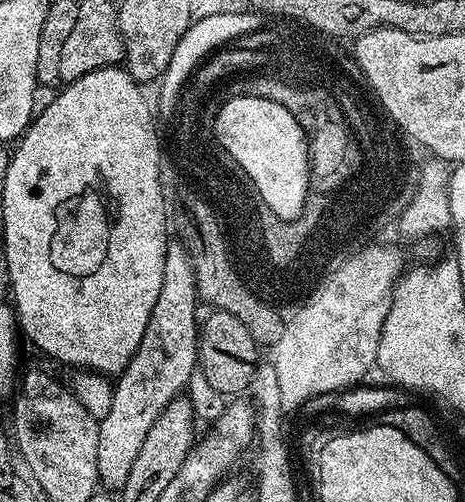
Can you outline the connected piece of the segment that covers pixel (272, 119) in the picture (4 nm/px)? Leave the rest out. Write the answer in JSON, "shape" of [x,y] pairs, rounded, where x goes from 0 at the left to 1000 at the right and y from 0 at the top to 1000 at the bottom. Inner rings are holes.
{"shape":[[[501,187],[490,201],[480,201],[482,223],[473,231],[475,277],[490,285],[495,307],[508,311],[514,327],[525,327],[525,339],[540,345],[542,353],[559,365],[566,390],[576,390],[581,406],[611,426],[645,422],[649,394],[649,361],[658,349],[667,321],[662,317],[662,273],[656,271],[649,251],[624,227],[624,219],[581,195],[559,191],[531,191]]]}

